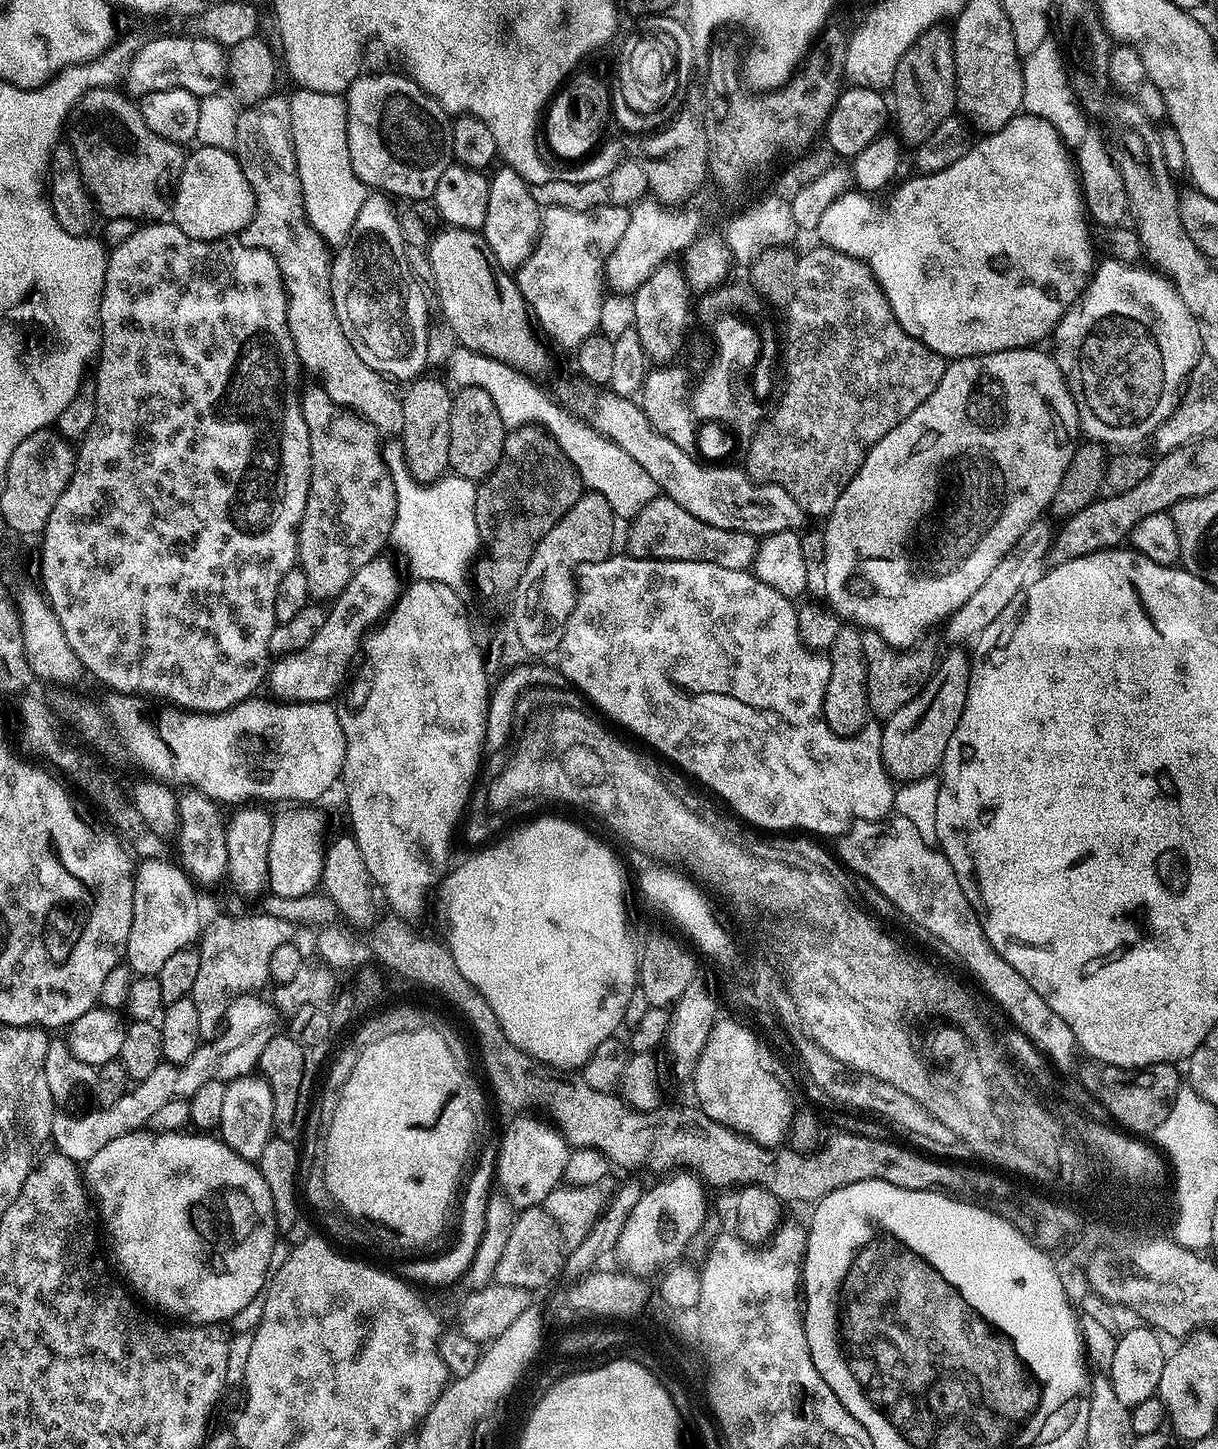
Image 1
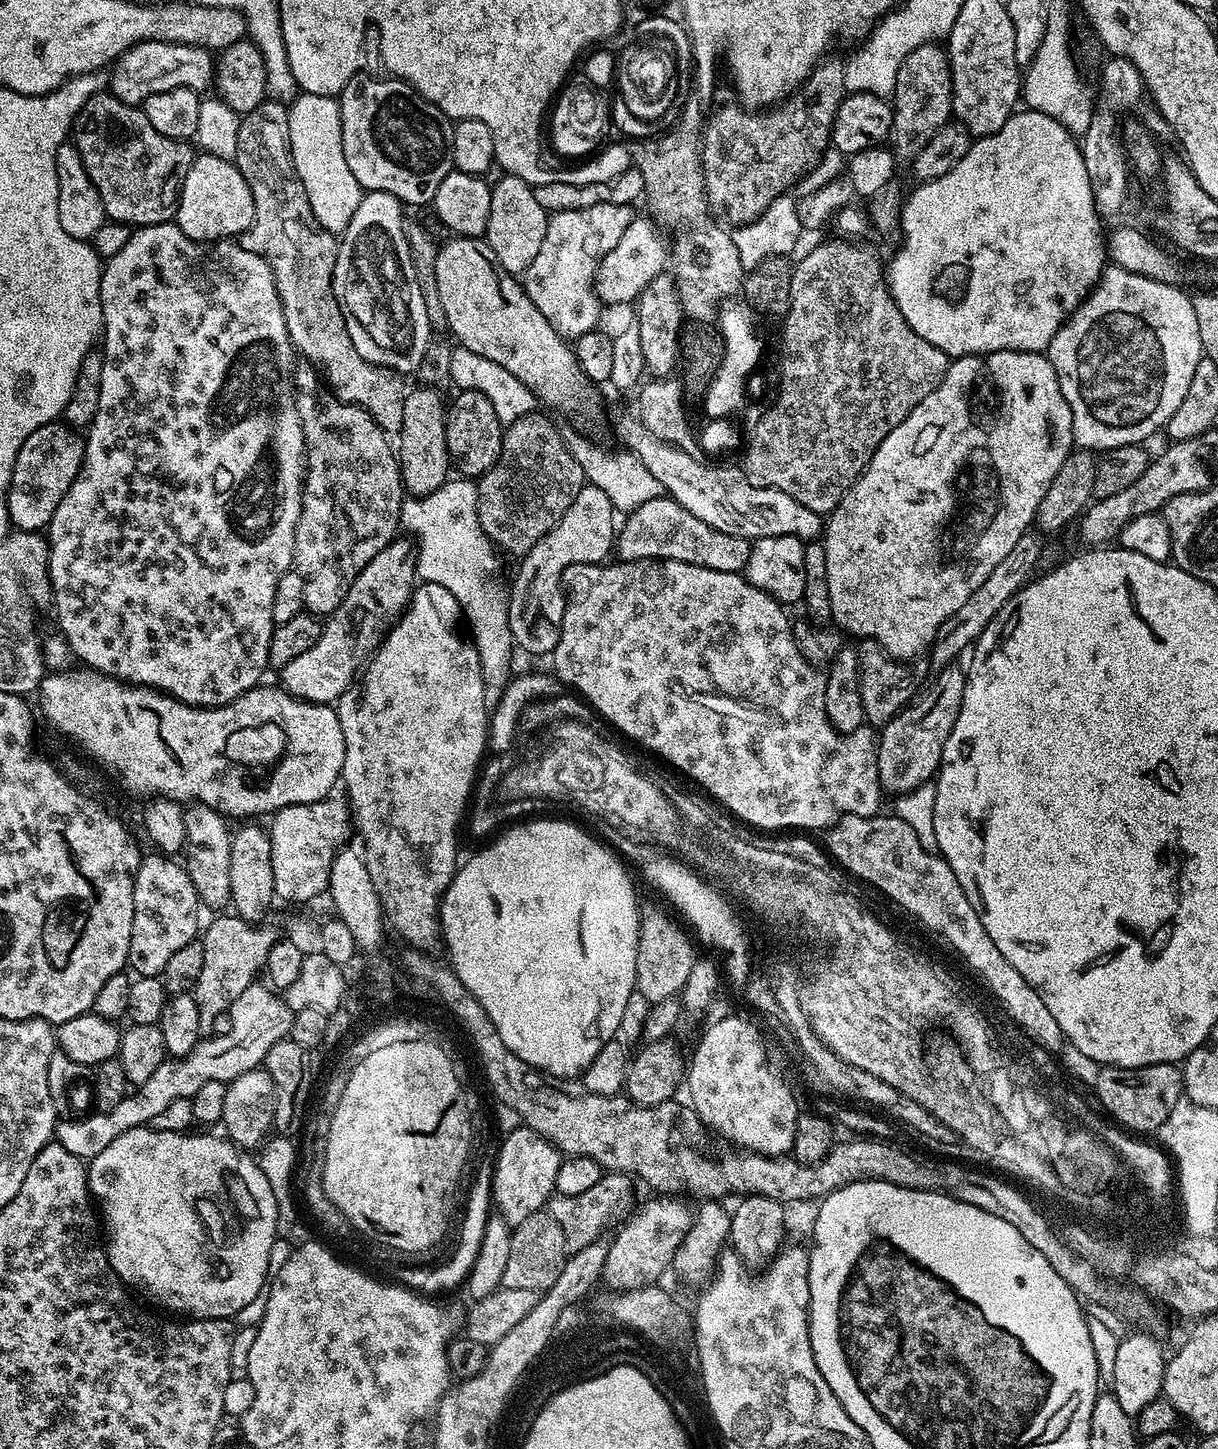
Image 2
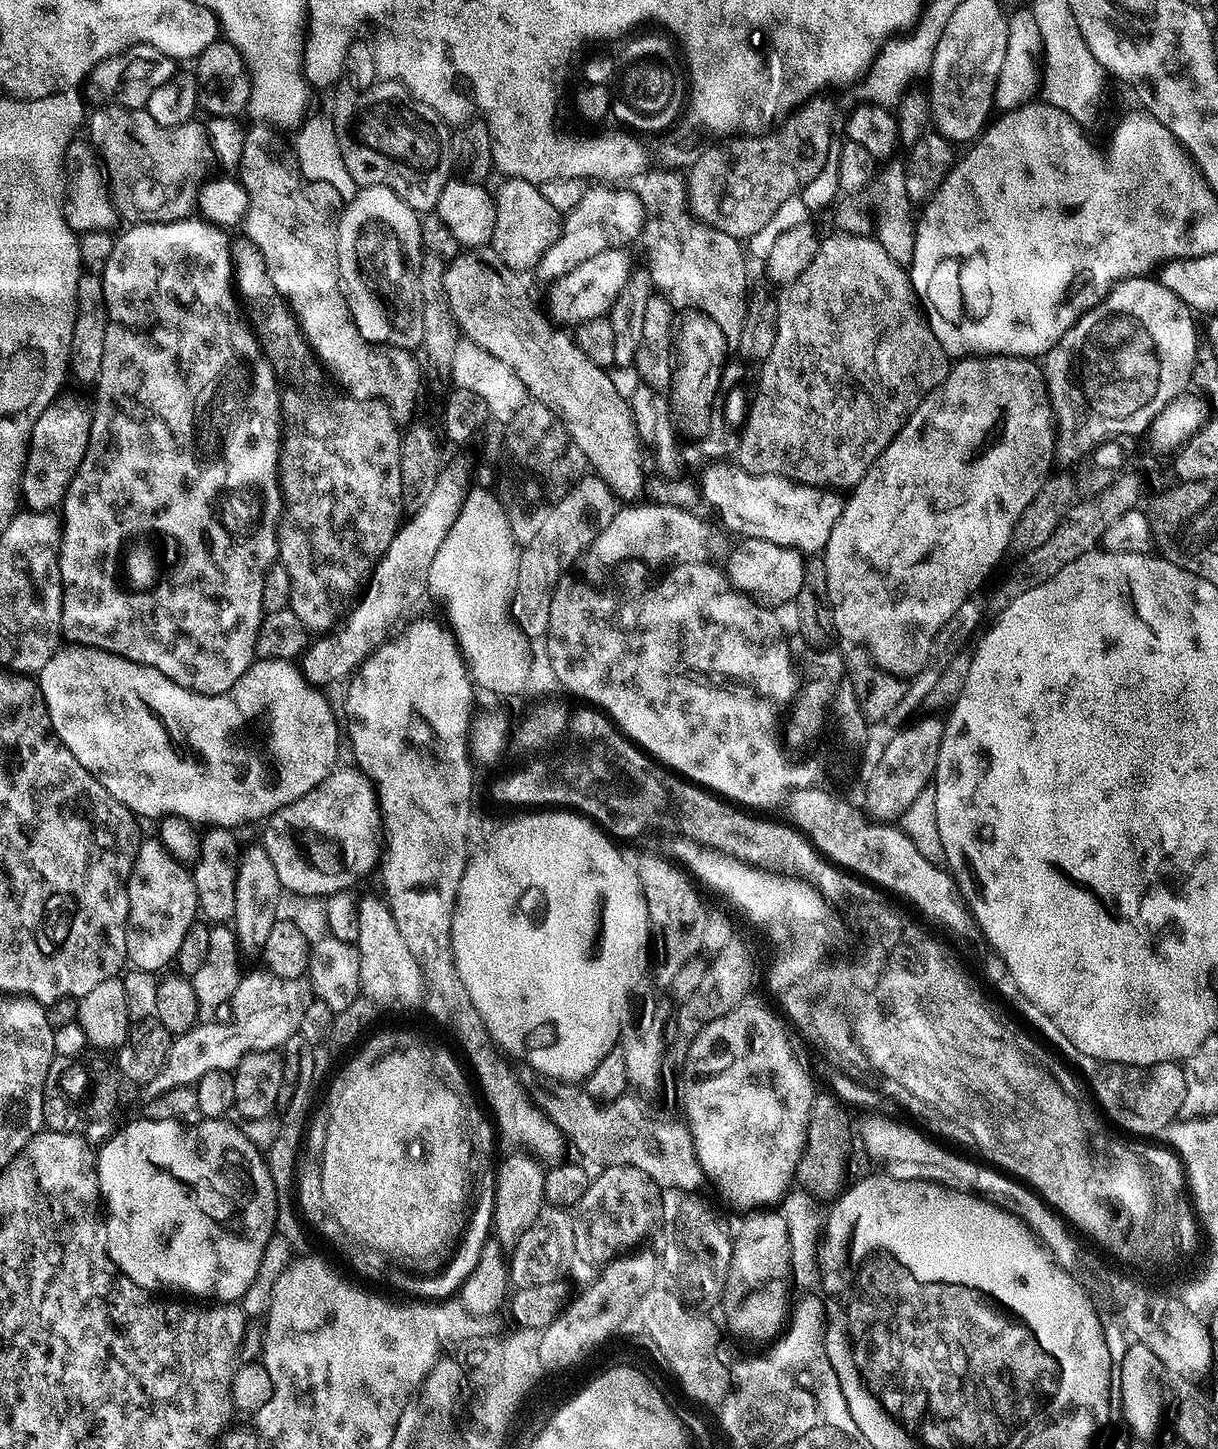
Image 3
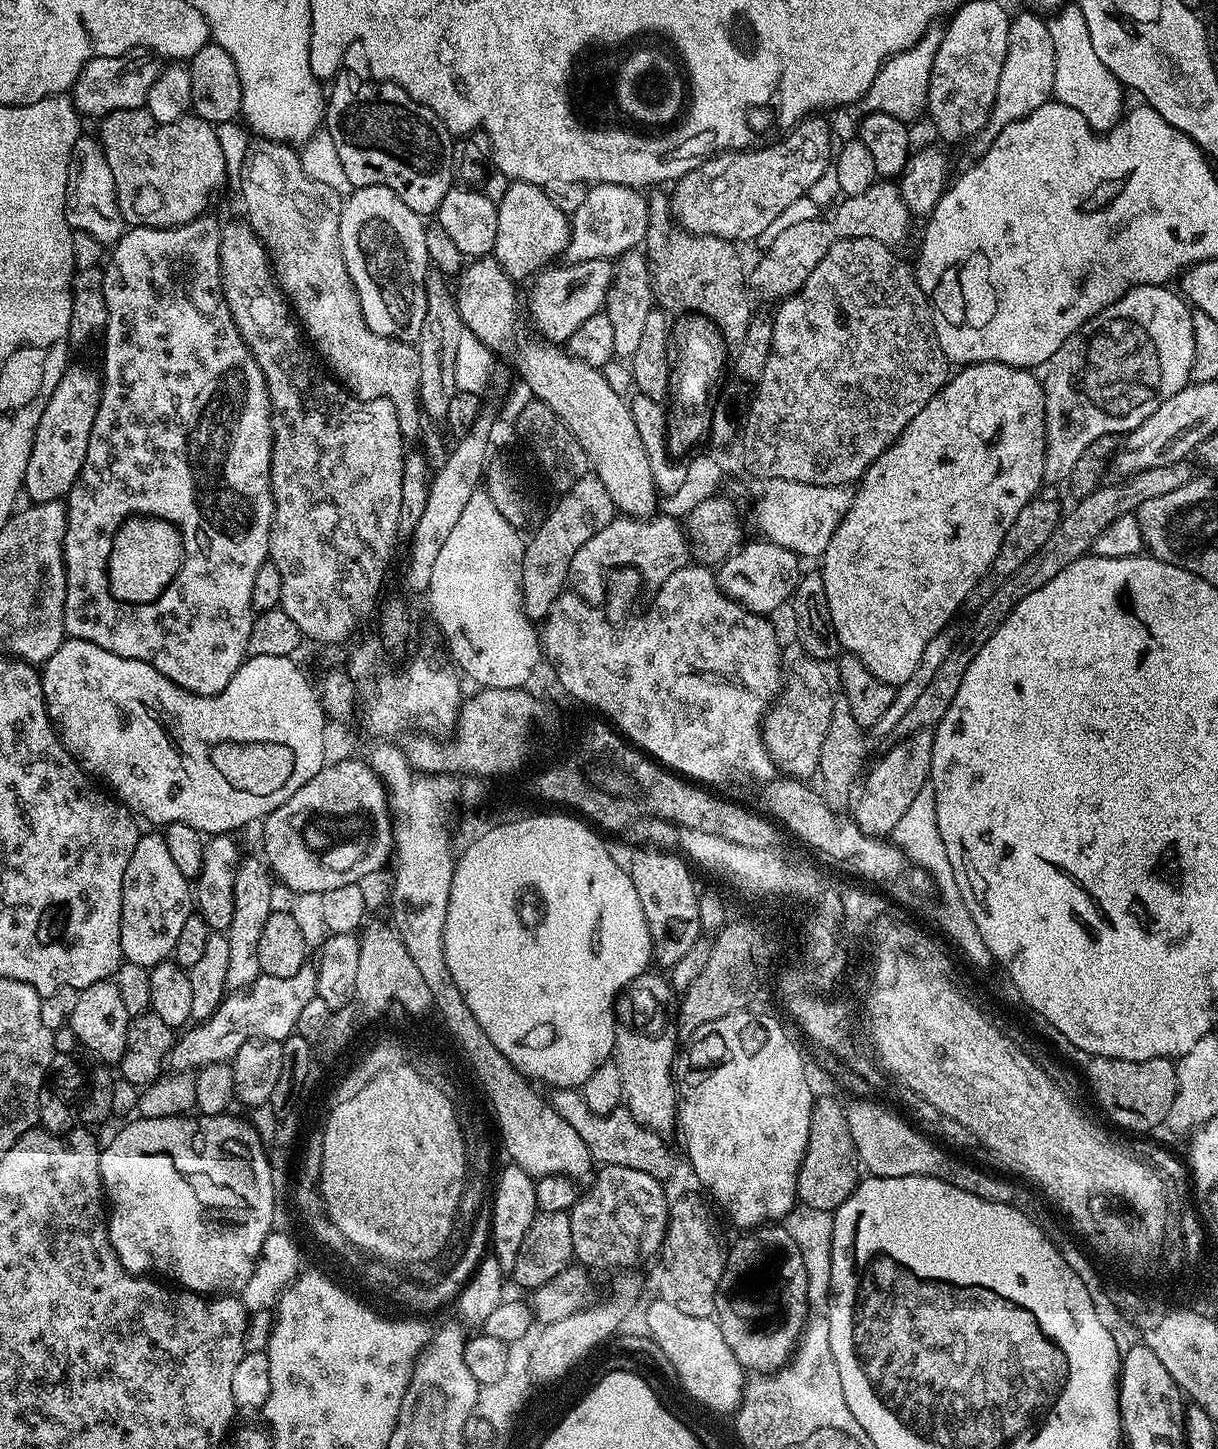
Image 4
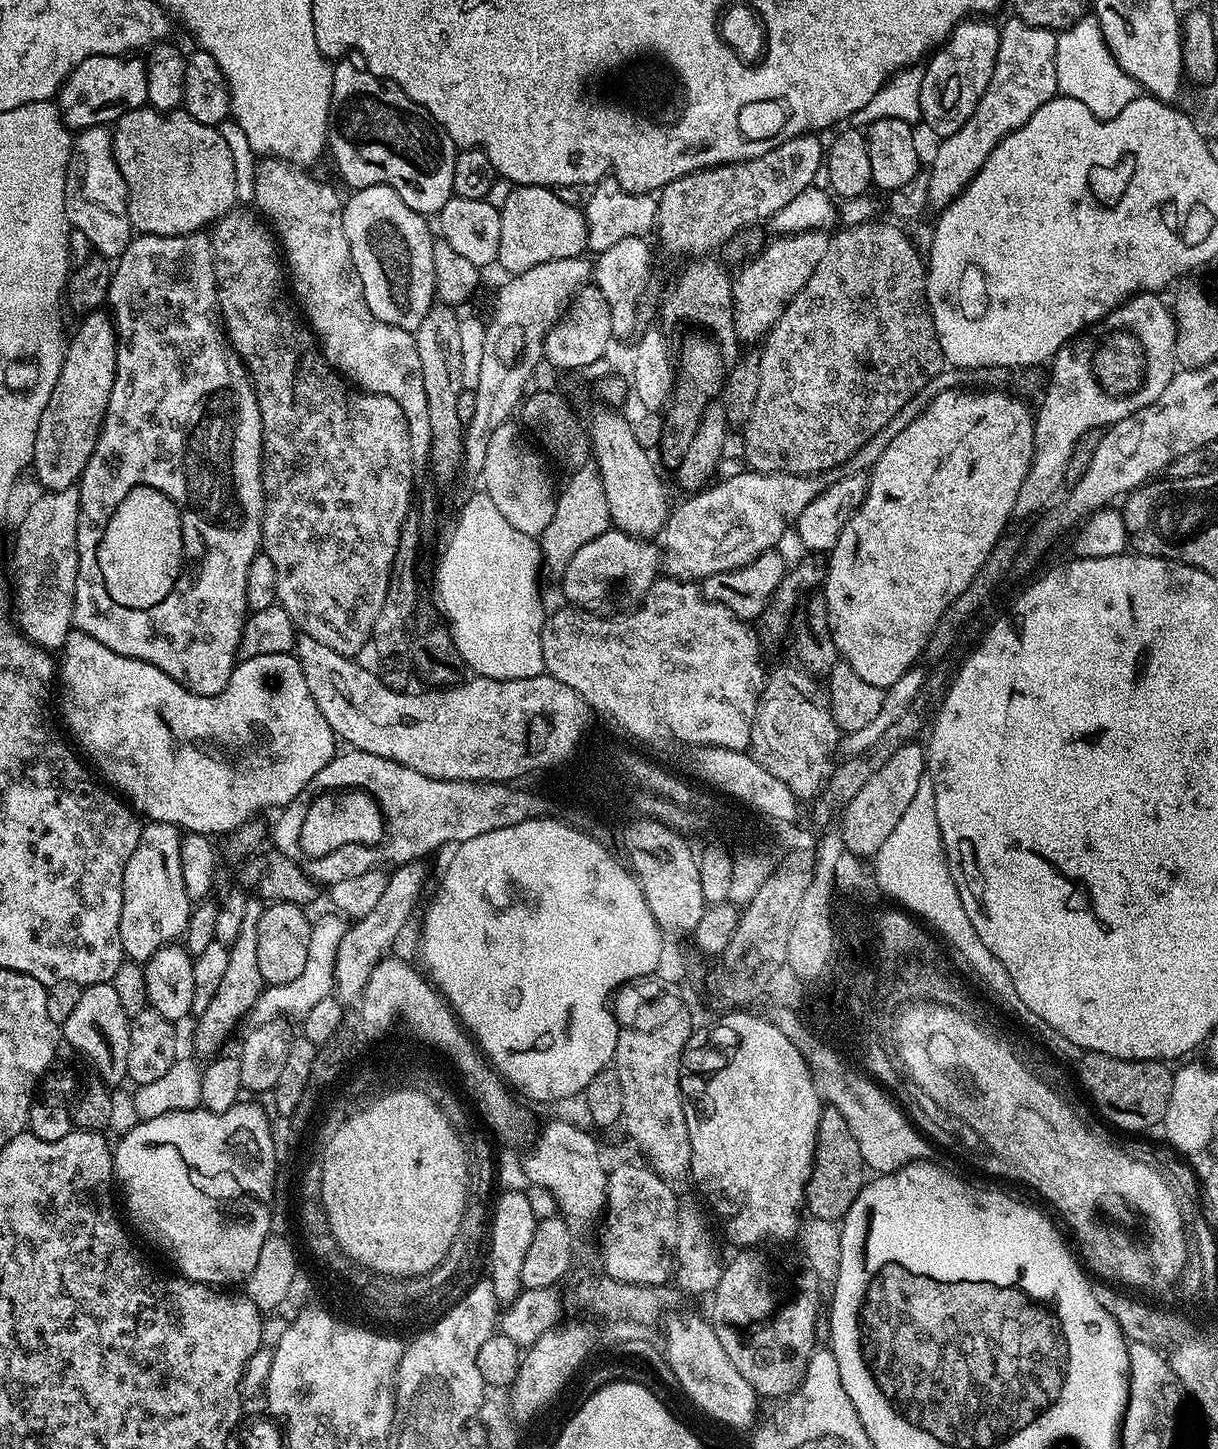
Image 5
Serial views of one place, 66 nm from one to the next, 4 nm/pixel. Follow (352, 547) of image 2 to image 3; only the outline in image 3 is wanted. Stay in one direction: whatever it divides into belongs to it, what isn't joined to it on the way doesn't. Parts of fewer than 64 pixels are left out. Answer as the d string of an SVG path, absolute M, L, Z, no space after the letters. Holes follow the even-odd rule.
M240 238L232 244L232 259L234 282L239 293L244 294L245 301L248 299L250 303L264 308L264 332L259 335L260 346L276 372L282 393L280 487L284 493L284 514L280 521L278 560L286 574L290 574L292 612L298 614L298 618L302 618L313 633L324 634L341 619L350 601L361 591L376 561L400 529L406 512L402 498L401 433L387 406L380 400L355 400L330 382L312 347L300 332L296 317L278 290L274 290L274 282L270 282L266 262L258 246L251 244L247 238Z

